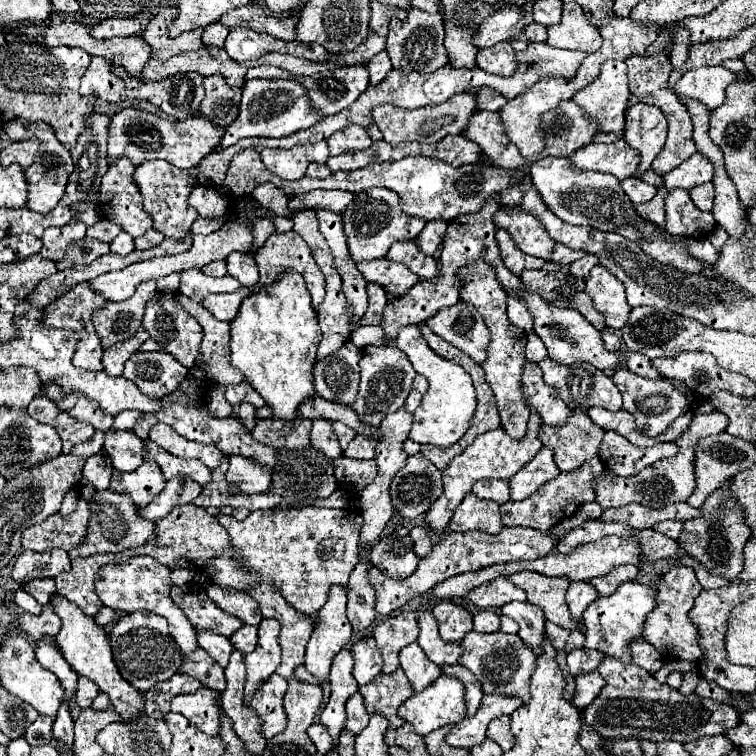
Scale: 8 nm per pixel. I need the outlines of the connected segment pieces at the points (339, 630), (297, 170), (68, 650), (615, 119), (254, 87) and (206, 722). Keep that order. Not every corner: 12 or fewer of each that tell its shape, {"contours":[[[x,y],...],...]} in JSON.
{"contours":[[[332,586],[306,648],[306,670],[322,682],[350,642],[348,586]],[[328,144],[264,148],[272,174],[300,180],[310,162],[326,164]],[[52,594],[62,620],[56,644],[80,676],[110,696],[124,722],[144,696],[118,672],[108,634]],[[606,60],[572,100],[600,132],[624,130],[626,64]],[[248,80],[218,148],[290,136],[324,116],[294,80]],[[210,688],[172,698],[172,712],[210,736],[220,732],[218,694]]]}

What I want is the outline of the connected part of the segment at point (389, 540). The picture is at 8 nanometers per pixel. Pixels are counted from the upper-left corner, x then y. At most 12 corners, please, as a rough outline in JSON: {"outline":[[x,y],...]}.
{"outline":[[408,536],[374,544],[370,560],[390,578],[408,578],[420,558]]}

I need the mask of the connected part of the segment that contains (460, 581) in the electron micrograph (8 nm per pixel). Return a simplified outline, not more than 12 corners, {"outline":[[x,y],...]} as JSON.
{"outline":[[476,572],[440,582],[430,594],[462,598],[476,586]]}

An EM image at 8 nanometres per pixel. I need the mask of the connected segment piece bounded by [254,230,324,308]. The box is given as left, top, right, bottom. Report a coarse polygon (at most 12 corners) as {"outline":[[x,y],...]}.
{"outline":[[296,232],[272,234],[254,254],[260,282],[284,270],[304,276],[314,308],[324,300],[324,274]]}

